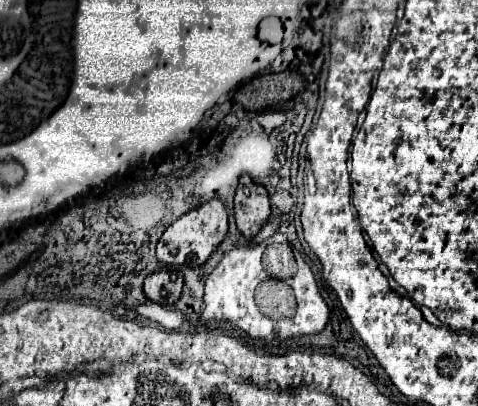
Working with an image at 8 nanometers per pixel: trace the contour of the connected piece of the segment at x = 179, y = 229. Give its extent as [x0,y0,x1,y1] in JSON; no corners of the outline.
[157,199,227,267]

